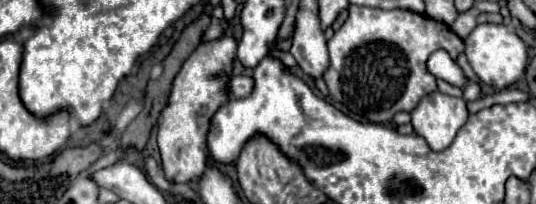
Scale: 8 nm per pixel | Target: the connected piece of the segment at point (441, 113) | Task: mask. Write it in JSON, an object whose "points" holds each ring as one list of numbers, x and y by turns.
{"points":[[432,92,424,96,410,114,414,132,422,136,436,152,448,148,456,132,468,120,466,102,442,92]]}

